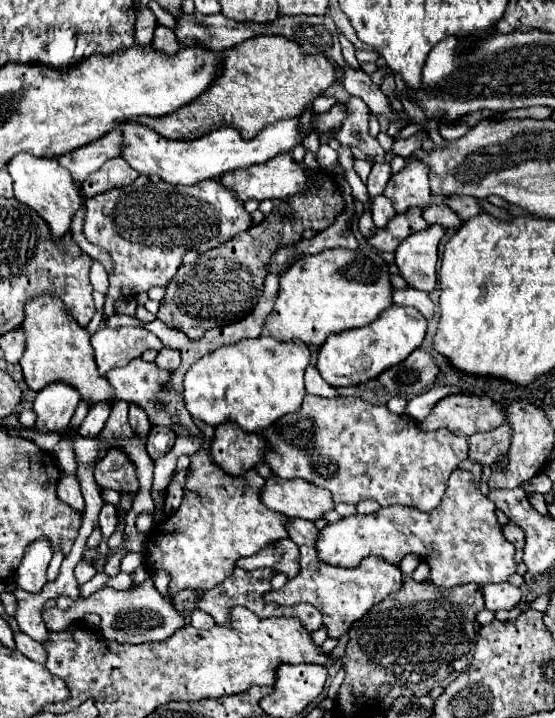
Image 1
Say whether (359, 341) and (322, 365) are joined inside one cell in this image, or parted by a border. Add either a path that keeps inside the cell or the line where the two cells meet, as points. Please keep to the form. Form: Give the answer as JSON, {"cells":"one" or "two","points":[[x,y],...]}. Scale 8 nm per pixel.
{"cells":"one","points":[[343,357]]}

